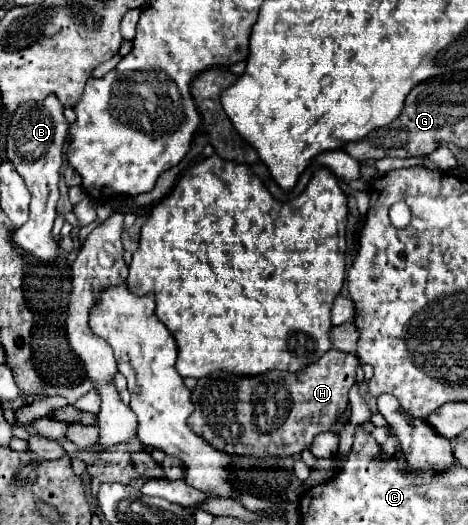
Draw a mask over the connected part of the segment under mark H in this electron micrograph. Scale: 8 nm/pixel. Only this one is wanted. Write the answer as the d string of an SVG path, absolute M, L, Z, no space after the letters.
M329 350L301 372L271 370L257 376L213 372L197 380L197 386L191 392L195 410L187 424L197 436L227 454L299 454L303 448L309 448L319 432L327 432L345 412L349 390L355 384L357 366L359 362L355 354Z

